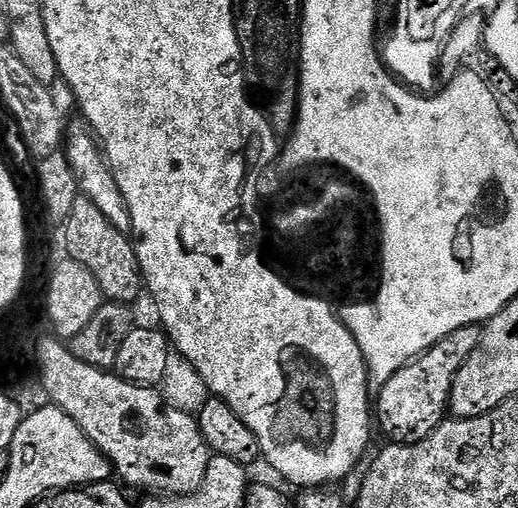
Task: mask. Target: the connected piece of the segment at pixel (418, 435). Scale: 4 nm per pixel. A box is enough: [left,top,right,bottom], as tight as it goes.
[377,326,483,444]

